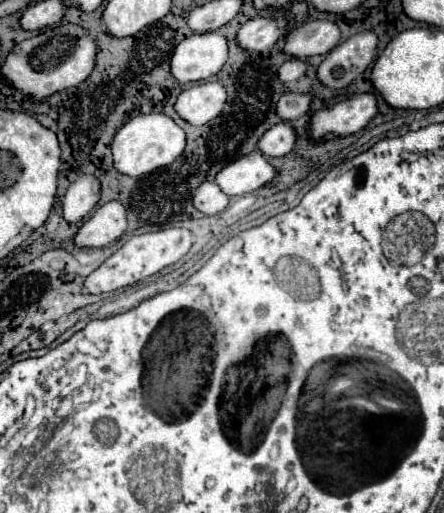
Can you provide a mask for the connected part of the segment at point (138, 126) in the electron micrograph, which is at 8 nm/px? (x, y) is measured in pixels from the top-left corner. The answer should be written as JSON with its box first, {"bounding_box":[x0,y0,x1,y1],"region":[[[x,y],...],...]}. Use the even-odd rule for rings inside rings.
{"bounding_box":[111,112,187,176],"region":[[[151,112],[151,114],[141,114],[137,118],[131,118],[113,138],[111,144],[111,152],[113,152],[113,164],[121,174],[127,176],[145,176],[161,166],[167,166],[171,162],[175,162],[183,150],[185,150],[187,138],[185,138],[185,130],[175,124],[169,116],[159,114],[159,112]]]}

